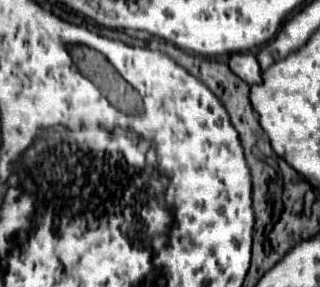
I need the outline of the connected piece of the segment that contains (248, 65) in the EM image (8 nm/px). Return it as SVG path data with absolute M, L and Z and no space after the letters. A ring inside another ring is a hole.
M236 53L236 55L230 57L228 65L248 85L256 85L256 83L262 81L260 65L258 65L258 61L256 61L256 57L252 53Z

